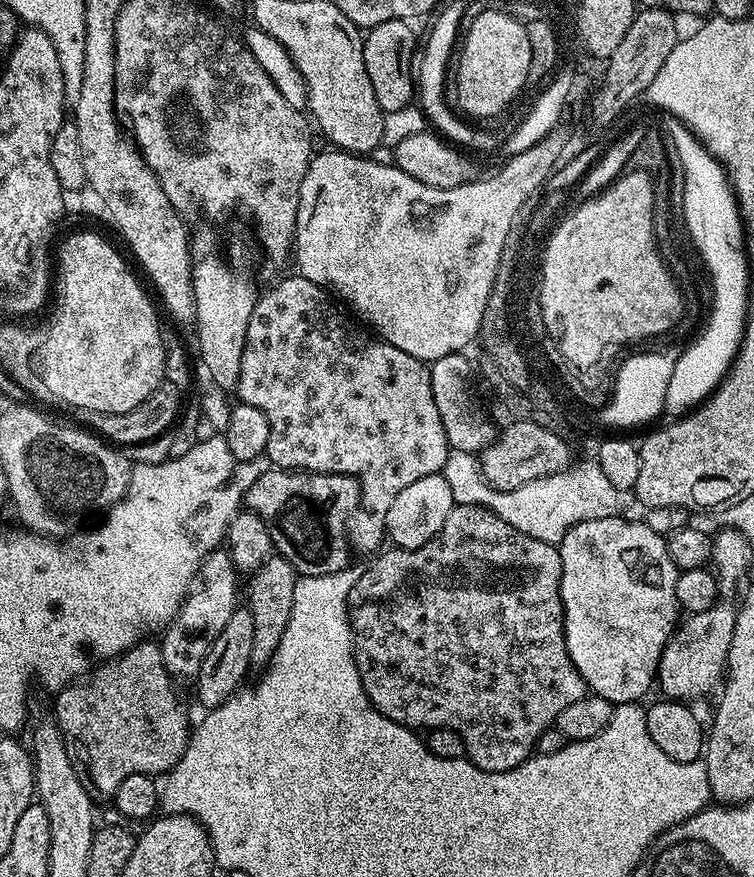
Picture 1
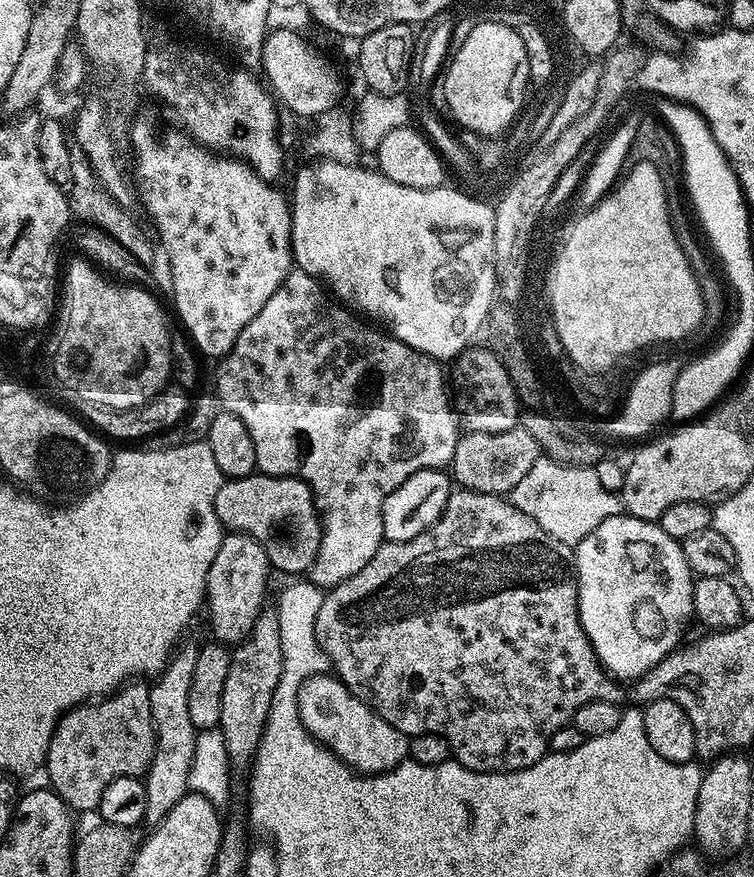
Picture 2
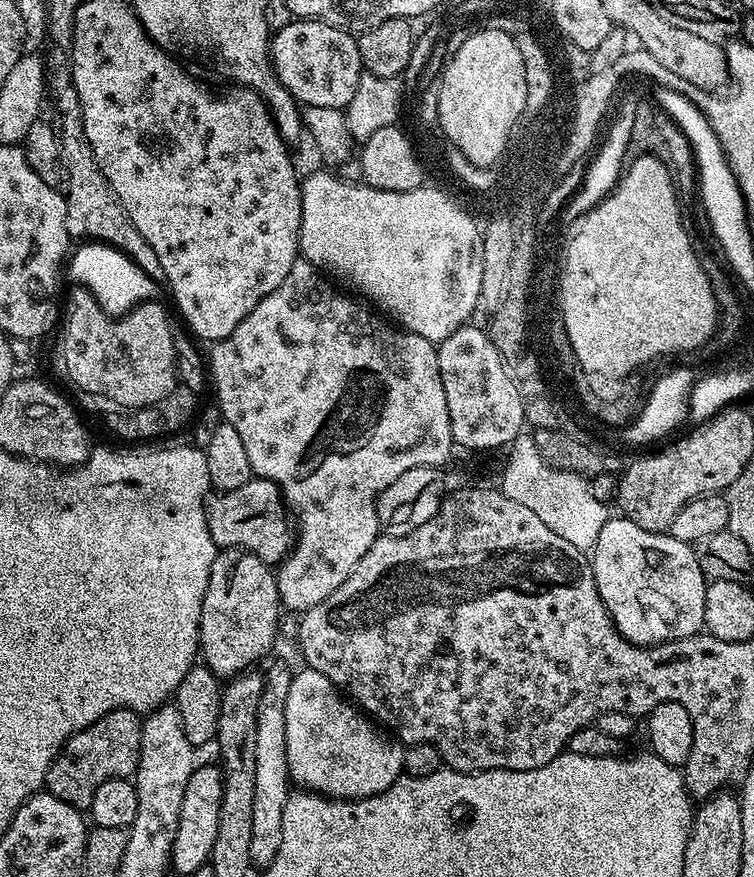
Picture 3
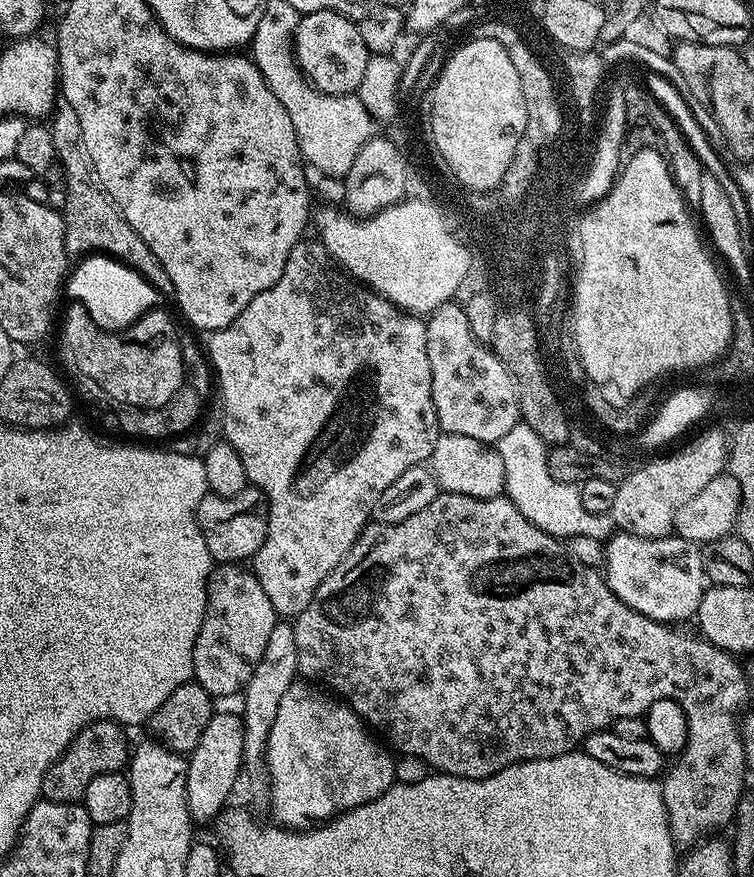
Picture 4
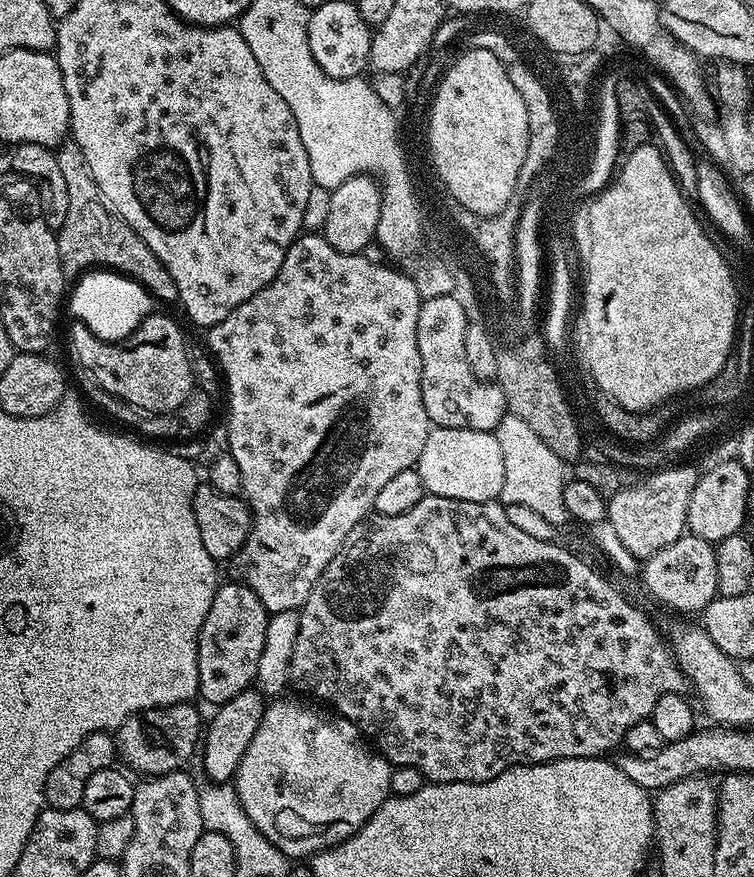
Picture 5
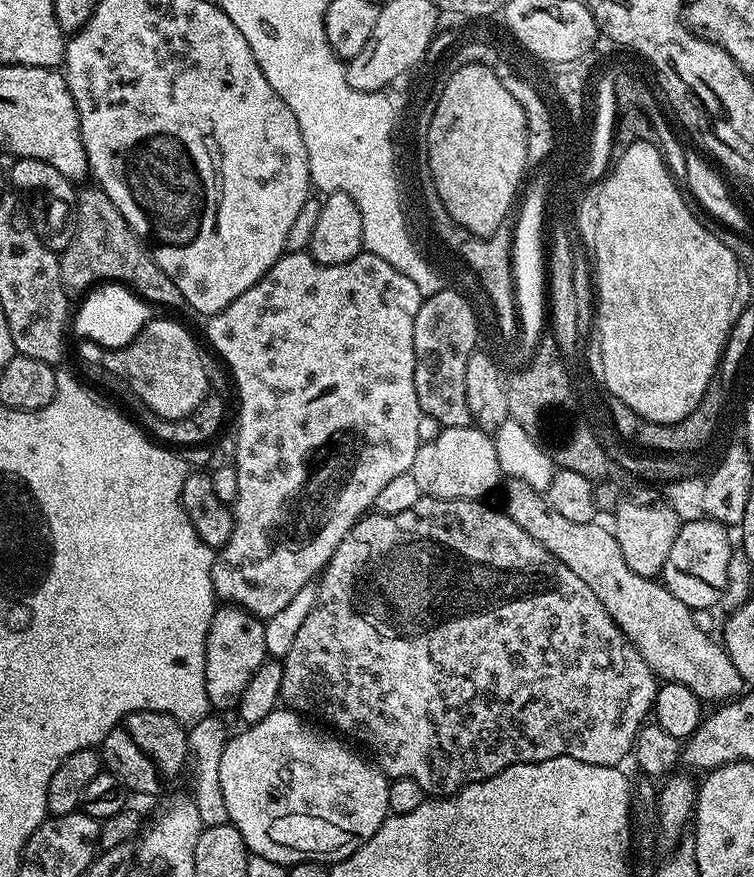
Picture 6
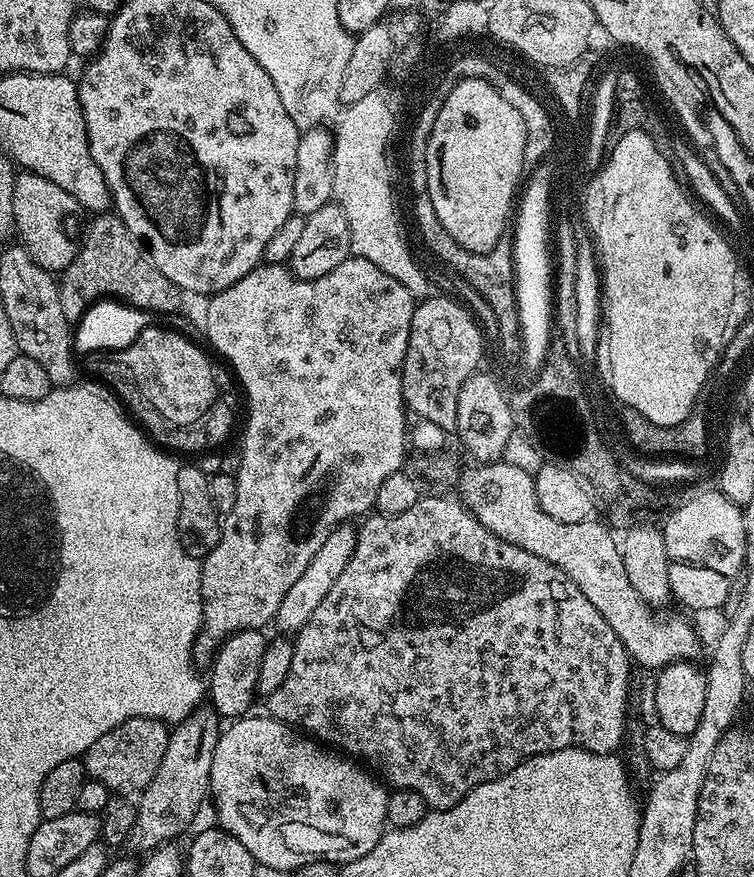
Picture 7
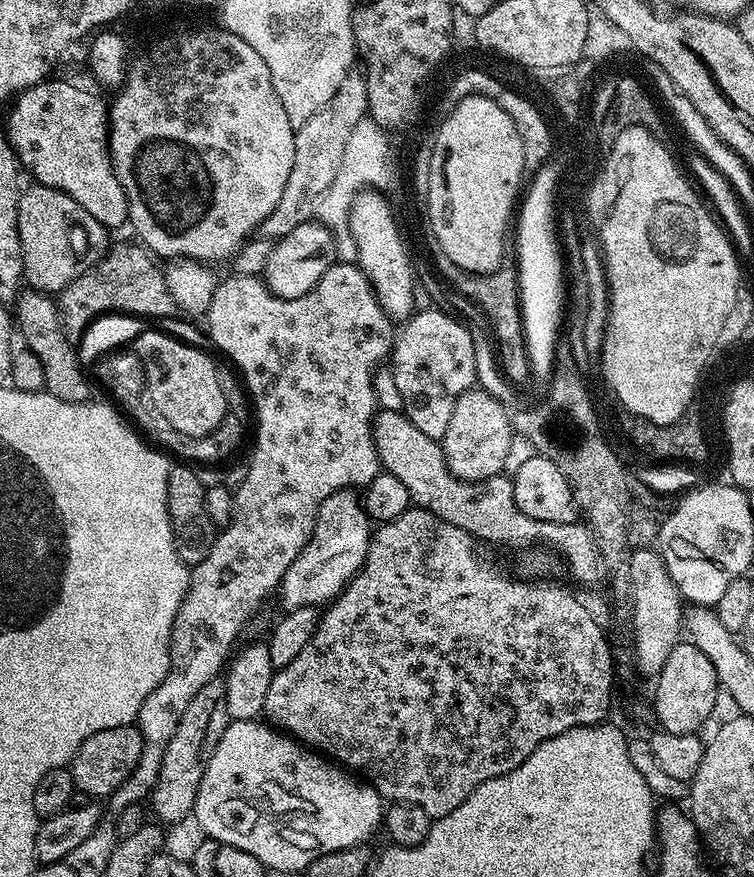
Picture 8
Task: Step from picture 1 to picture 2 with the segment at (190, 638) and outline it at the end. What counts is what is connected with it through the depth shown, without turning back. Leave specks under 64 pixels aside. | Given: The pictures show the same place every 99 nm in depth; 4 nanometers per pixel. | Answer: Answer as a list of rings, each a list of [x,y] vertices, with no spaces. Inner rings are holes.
[[[195,643],[186,644],[177,647],[176,651],[169,656],[168,665],[151,681],[148,689],[150,708],[156,727],[156,753],[149,762],[148,771],[143,777],[146,786],[144,819],[152,826],[159,824],[161,818],[189,791],[188,779],[198,729],[190,722],[188,698],[190,682],[194,678],[194,662],[198,648]]]

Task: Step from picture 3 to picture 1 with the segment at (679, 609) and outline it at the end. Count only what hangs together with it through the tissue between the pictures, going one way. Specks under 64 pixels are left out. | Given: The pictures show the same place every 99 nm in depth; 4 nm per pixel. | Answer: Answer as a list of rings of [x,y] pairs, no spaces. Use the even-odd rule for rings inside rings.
[[[623,515],[611,516],[610,518],[598,518],[597,520],[587,520],[578,526],[574,526],[563,538],[558,545],[560,557],[562,558],[562,582],[560,583],[560,597],[564,607],[564,641],[566,650],[578,670],[582,674],[587,691],[594,696],[601,696],[609,700],[612,705],[617,704],[634,704],[643,701],[643,696],[647,694],[648,687],[653,687],[656,680],[656,669],[660,666],[660,655],[666,646],[666,642],[672,637],[673,632],[678,627],[676,612],[678,605],[676,602],[676,577],[678,569],[668,553],[668,545],[665,537],[659,536],[646,522],[640,524],[636,520],[624,520]]]

